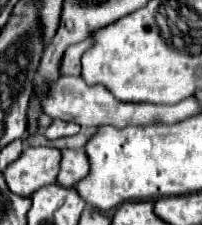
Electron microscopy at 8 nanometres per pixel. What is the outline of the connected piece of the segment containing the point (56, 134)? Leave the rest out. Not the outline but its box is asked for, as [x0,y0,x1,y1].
[44,118,80,140]

